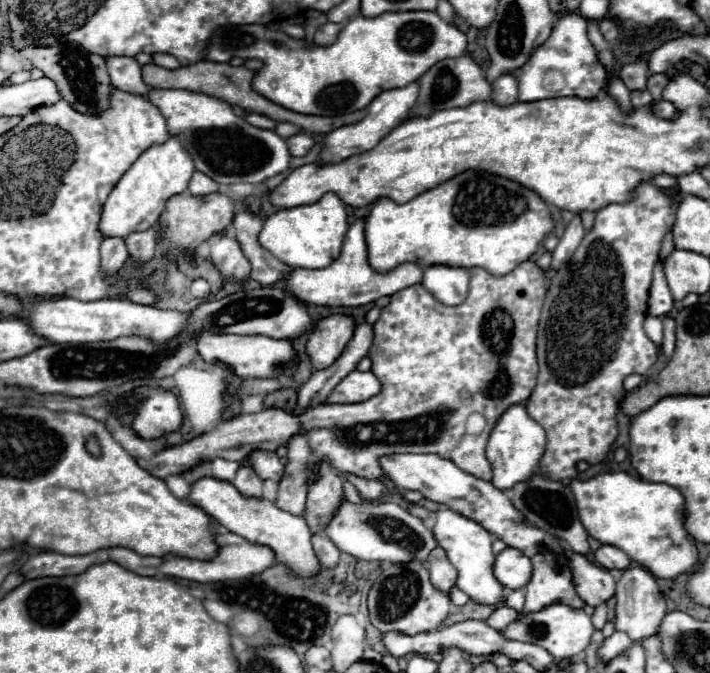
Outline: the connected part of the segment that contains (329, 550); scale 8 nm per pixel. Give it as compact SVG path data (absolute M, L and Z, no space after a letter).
M322 533L312 535L312 547L314 547L316 559L324 567L336 567L338 557L340 557L340 551L338 551L338 547L326 535L322 535Z

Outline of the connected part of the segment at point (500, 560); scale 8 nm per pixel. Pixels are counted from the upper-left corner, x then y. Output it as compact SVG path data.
M506 547L496 557L494 575L508 589L522 589L532 577L532 563L518 549Z

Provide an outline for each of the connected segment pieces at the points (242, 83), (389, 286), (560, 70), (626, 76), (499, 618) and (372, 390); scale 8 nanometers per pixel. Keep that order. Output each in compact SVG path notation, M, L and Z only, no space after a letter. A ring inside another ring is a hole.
M198 61L194 65L188 65L188 67L180 67L176 71L168 71L164 67L158 67L154 63L150 65L144 65L142 67L142 77L144 77L144 83L150 87L150 89L186 89L186 91L196 91L196 93L206 93L206 95L212 95L212 97L218 97L230 105L238 105L240 109L244 111L250 111L250 113L260 113L260 115L268 115L270 119L274 121L288 121L288 123L294 123L298 127L302 127L304 131L308 133L314 133L314 135L326 135L330 133L332 129L338 129L342 125L350 125L350 123L358 123L360 119L364 119L364 111L354 111L354 113L346 113L346 115L334 115L334 117L314 117L314 115L302 115L302 113L296 113L296 111L290 111L290 109L284 109L272 101L268 101L266 97L258 95L256 91L252 91L250 87L250 81L254 77L254 71L246 69L246 67L232 67L228 63L214 63L214 61Z
M356 219L344 237L342 255L330 267L294 269L286 277L286 287L294 297L298 297L304 303L326 305L326 307L360 307L360 305L368 305L384 295L394 295L400 289L420 283L422 275L424 275L424 271L416 263L402 263L386 273L374 271L368 263L368 251L366 251L366 239L364 239L364 219Z
M574 13L562 15L554 25L550 39L534 51L522 69L514 71L512 75L518 79L518 101L538 101L564 95L590 99L602 97L602 89L606 87L606 69L598 63L596 49L586 37L586 19Z
M646 61L622 65L622 67L620 67L620 79L624 81L624 85L626 85L630 91L634 91L634 89L644 89L644 87L646 87L646 79L648 79Z
M502 605L498 609L494 609L494 613L488 617L488 625L494 627L494 629L506 629L514 619L518 617L518 611L508 607L508 605Z
M352 371L336 385L332 395L328 397L328 403L360 403L378 395L378 391L380 383L370 371Z

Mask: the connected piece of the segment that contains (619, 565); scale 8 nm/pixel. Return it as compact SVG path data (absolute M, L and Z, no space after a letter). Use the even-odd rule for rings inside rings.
M602 545L594 553L594 557L596 557L596 563L600 563L606 569L628 569L632 563L632 559L614 545Z

